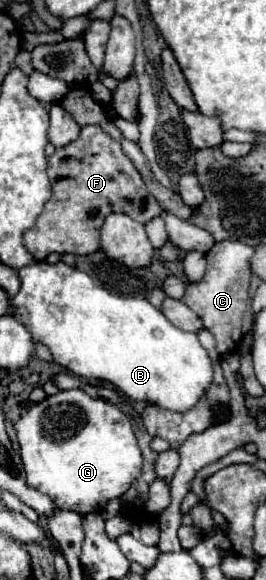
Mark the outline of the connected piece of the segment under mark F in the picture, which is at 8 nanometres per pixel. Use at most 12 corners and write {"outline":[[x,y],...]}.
{"outline":[[99,126],[57,148],[25,246],[99,250],[113,212],[165,212]]}

